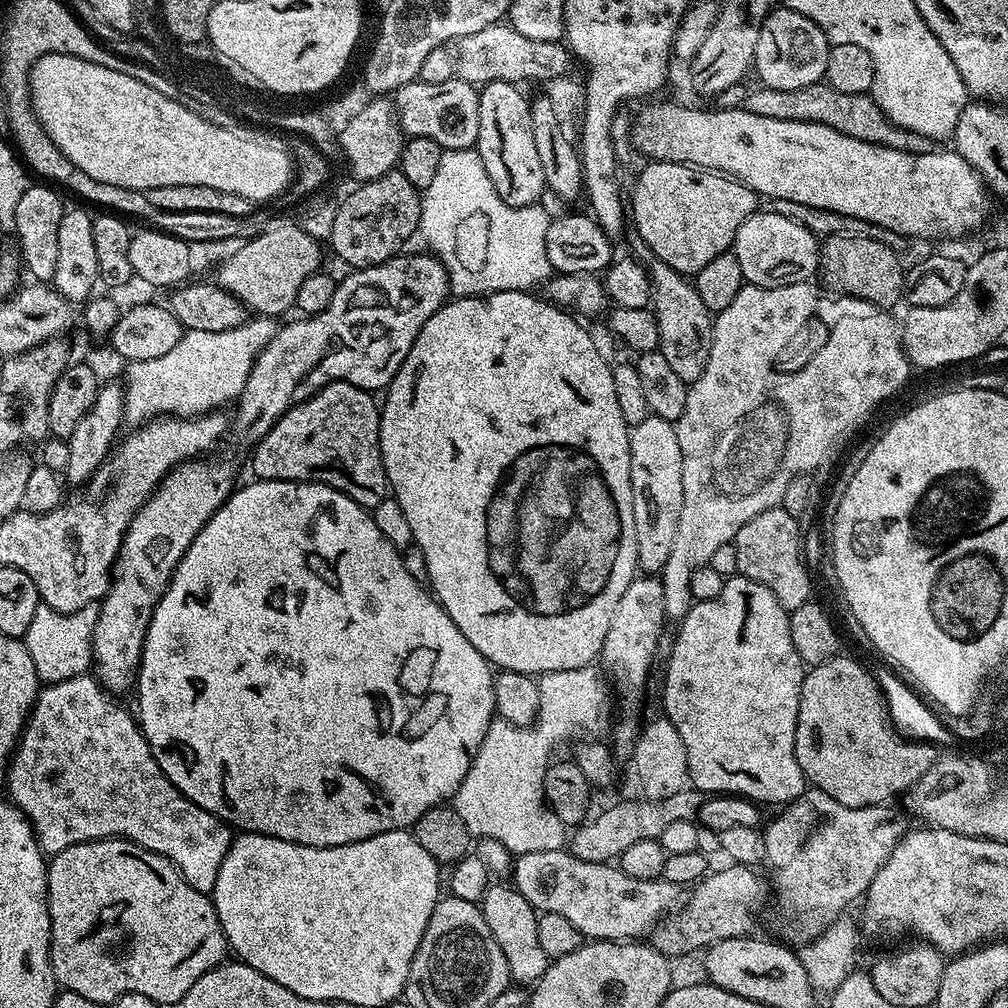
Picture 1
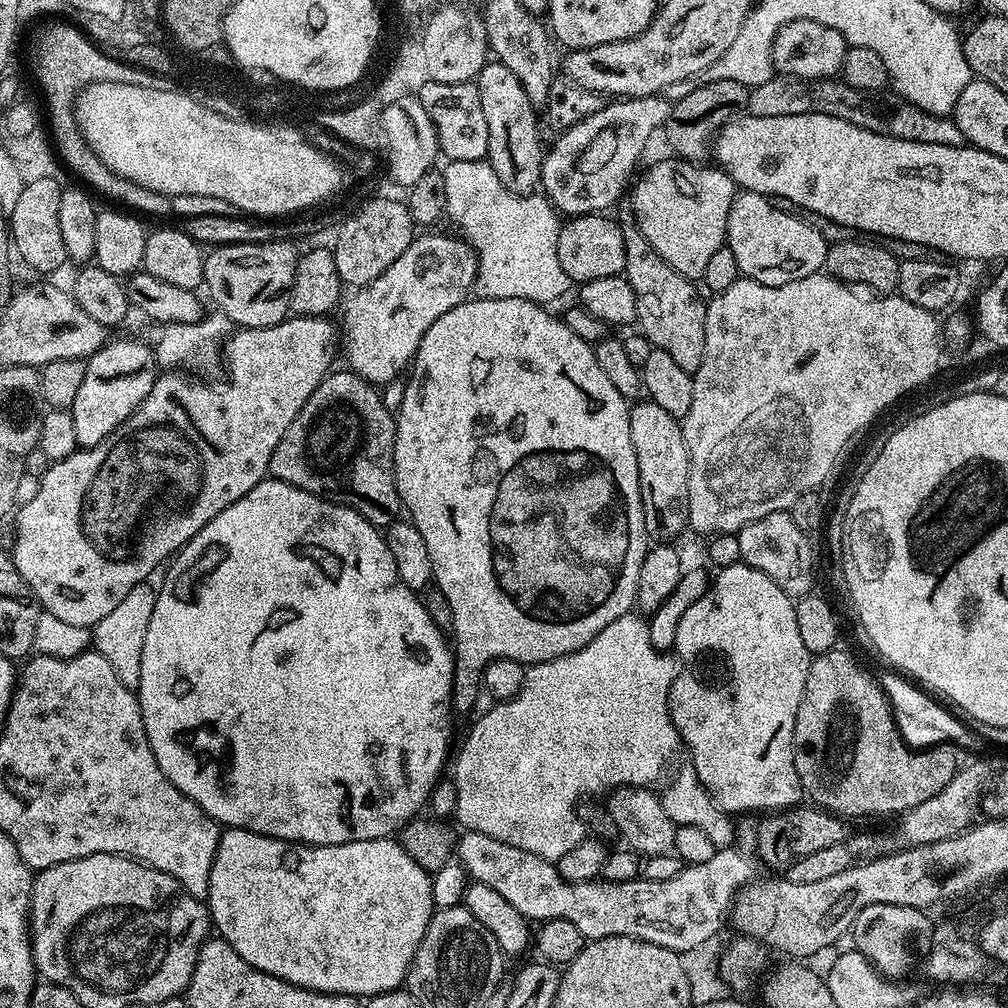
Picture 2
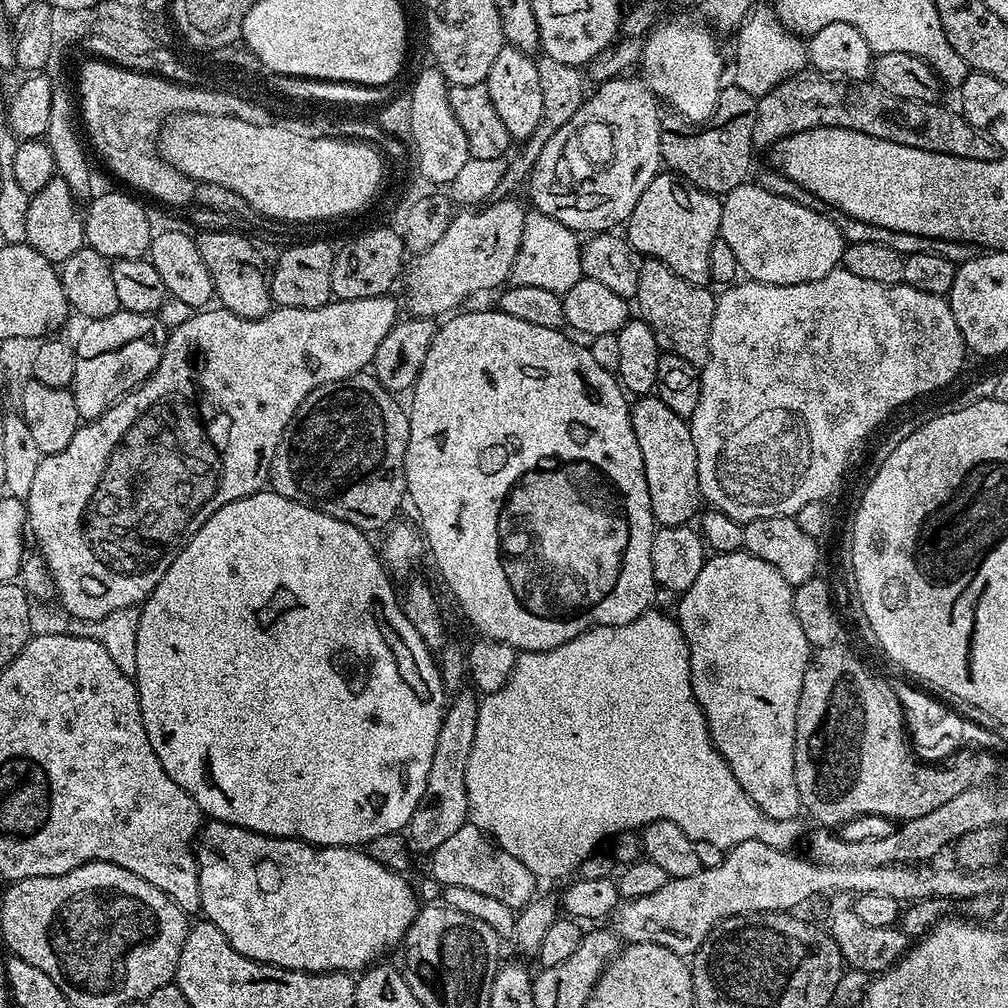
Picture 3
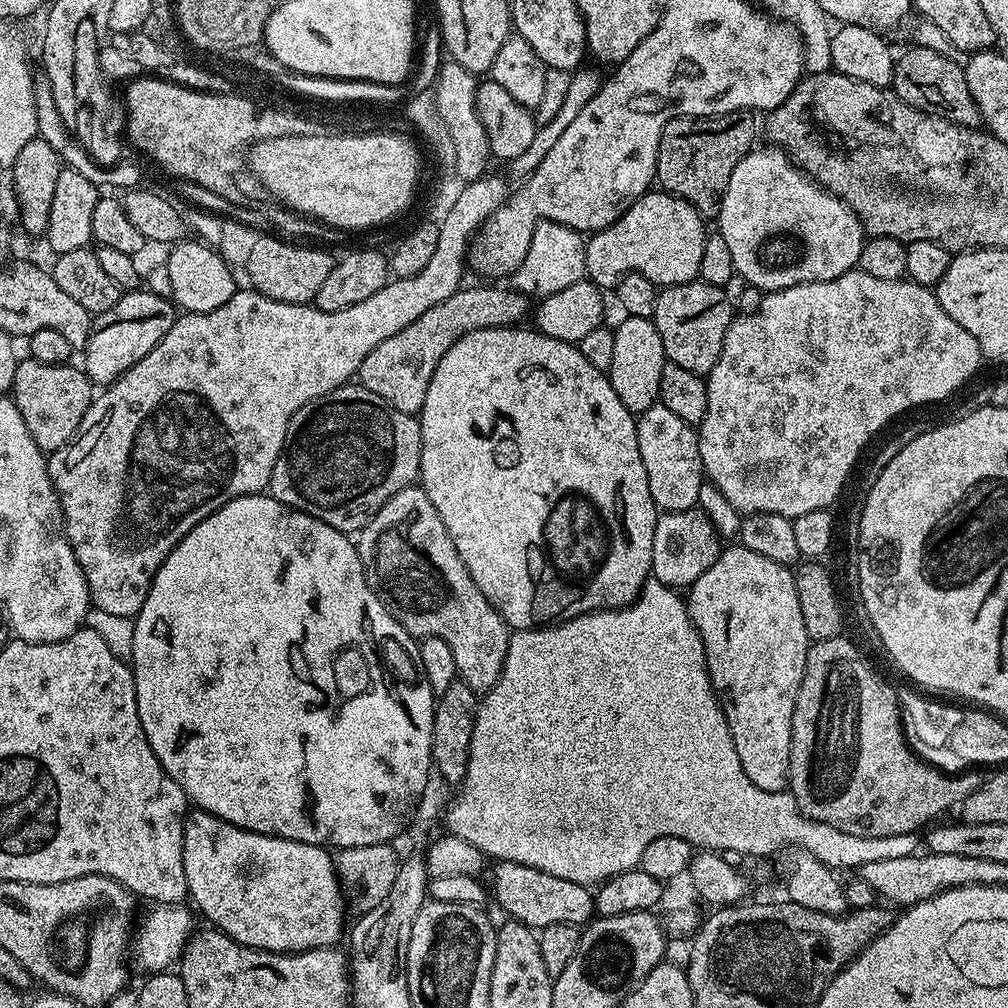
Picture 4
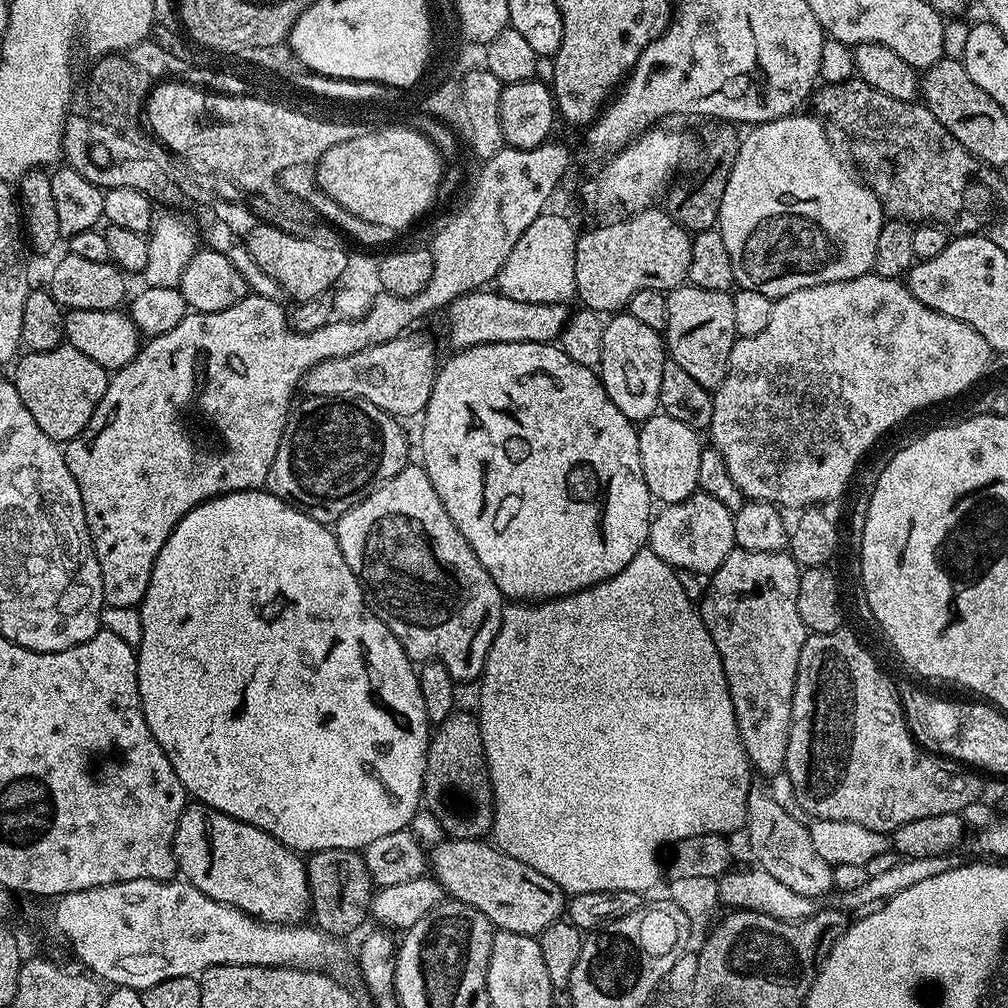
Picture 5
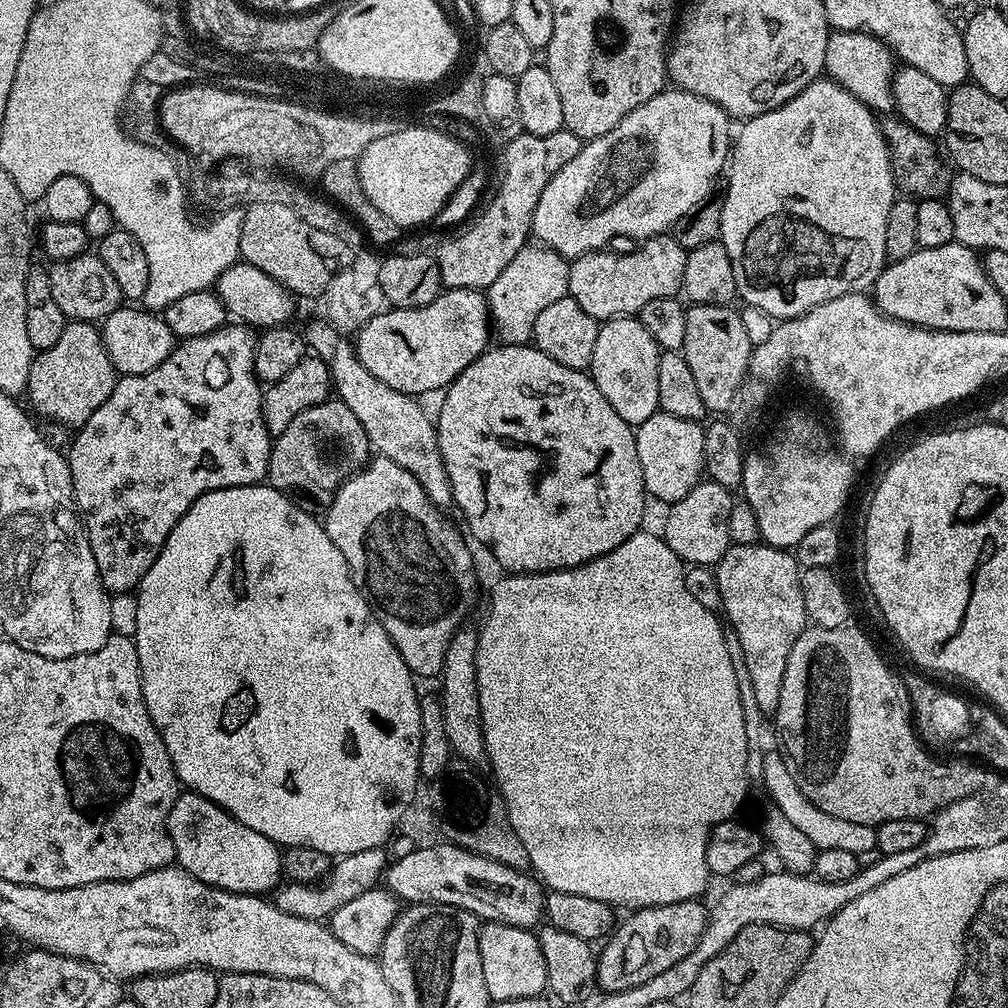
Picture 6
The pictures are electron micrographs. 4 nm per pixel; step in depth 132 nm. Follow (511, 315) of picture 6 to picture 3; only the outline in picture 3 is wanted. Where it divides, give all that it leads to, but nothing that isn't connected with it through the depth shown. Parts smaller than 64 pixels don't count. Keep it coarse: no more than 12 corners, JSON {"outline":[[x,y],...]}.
{"outline":[[524,217],[511,283],[561,294],[584,276],[581,237]]}

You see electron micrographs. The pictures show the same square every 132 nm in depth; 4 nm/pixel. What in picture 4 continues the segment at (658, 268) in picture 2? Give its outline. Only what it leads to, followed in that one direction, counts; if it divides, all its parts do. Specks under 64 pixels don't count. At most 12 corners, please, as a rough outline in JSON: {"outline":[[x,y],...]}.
{"outline":[[724,288],[657,291],[651,321],[671,363],[714,370],[734,319]]}

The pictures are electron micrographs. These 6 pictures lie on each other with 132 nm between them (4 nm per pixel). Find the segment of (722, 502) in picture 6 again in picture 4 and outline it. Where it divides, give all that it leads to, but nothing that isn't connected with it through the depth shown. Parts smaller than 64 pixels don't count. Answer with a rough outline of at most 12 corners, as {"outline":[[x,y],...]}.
{"outline":[[699,508],[657,515],[652,576],[687,589],[722,551]]}

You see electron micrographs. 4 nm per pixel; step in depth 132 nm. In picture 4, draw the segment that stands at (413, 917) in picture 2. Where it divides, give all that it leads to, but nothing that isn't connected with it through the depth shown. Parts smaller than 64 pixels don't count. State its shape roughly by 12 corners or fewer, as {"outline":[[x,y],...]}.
{"outline":[[184,817],[191,903],[248,948],[345,935],[334,856]]}

